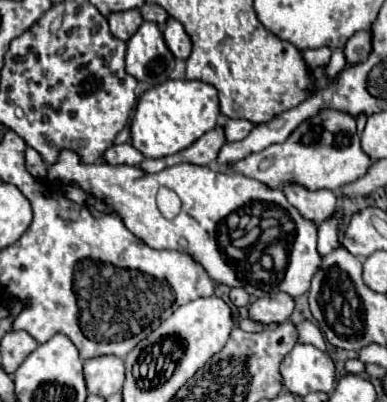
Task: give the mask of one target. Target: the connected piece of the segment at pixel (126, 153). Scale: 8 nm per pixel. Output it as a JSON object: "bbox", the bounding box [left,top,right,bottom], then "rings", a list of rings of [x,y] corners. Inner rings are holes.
{"bbox":[102,143,144,165],"rings":[[[122,143],[122,145],[112,145],[104,155],[102,159],[106,163],[112,163],[112,165],[120,165],[120,163],[126,163],[126,165],[140,165],[144,161],[144,155],[132,147],[132,143]]]}

